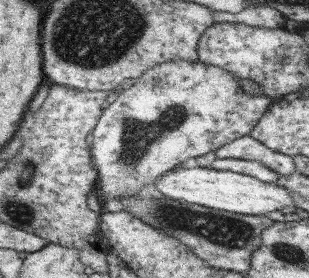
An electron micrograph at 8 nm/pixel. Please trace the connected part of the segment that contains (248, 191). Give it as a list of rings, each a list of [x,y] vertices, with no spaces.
[[[175,168],[167,174],[159,176],[151,182],[157,192],[161,192],[165,198],[189,202],[195,206],[205,206],[211,210],[225,210],[231,214],[251,214],[251,216],[263,216],[271,210],[279,210],[283,206],[291,206],[293,198],[287,194],[285,188],[279,188],[275,184],[259,182],[245,174],[231,174],[225,170],[211,170],[211,168]]]

